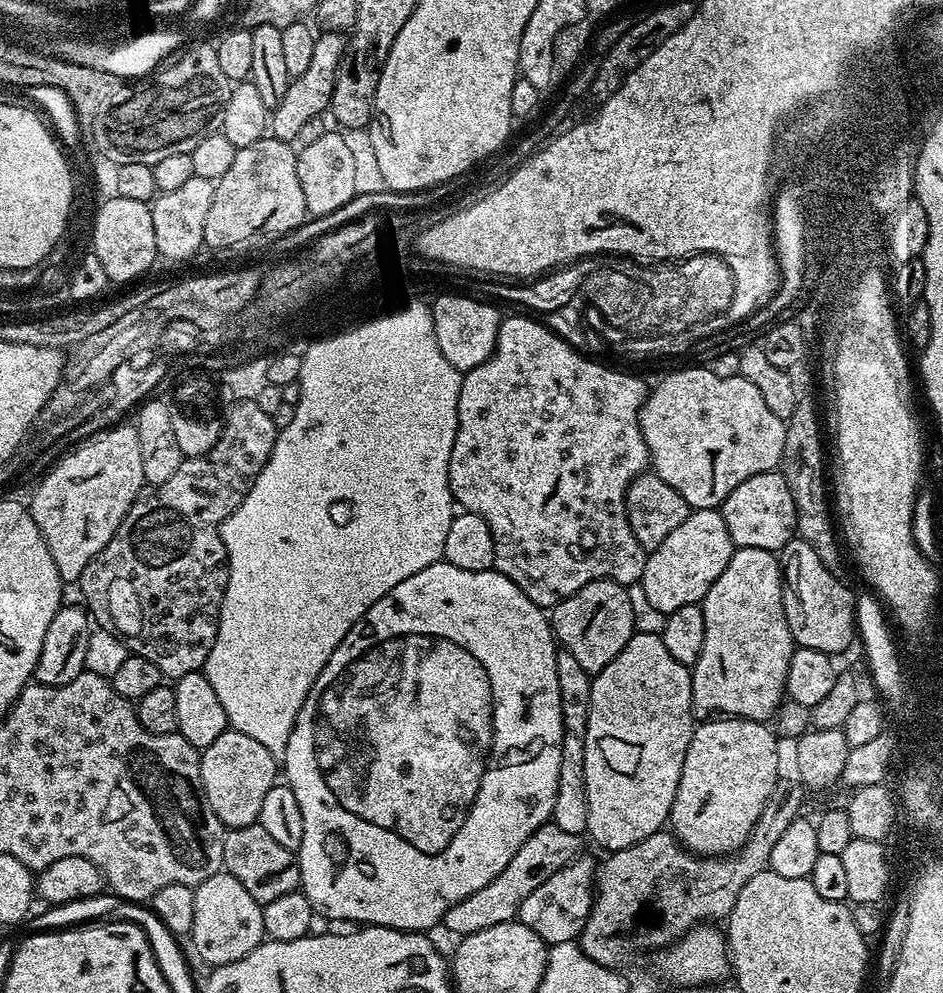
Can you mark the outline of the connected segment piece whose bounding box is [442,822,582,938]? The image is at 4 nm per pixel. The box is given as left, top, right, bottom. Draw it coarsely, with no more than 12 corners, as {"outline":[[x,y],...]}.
{"outline":[[544,824],[498,878],[446,910],[459,938],[517,919],[576,859],[581,837]]}

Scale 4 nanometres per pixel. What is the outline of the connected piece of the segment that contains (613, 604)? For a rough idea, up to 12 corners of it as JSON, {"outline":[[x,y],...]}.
{"outline":[[595,580],[551,609],[559,647],[590,674],[636,631],[628,589]]}

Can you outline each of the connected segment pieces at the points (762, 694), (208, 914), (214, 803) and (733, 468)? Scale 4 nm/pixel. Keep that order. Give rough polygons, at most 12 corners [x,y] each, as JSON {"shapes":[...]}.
{"shapes":[[[736,548],[705,594],[700,718],[771,721],[794,641],[777,553]],[[223,870],[194,888],[190,941],[208,966],[265,939],[263,907]],[[229,730],[200,752],[206,802],[225,829],[259,821],[278,760]],[[680,368],[645,395],[651,471],[719,509],[777,471],[785,421],[742,375]]]}

